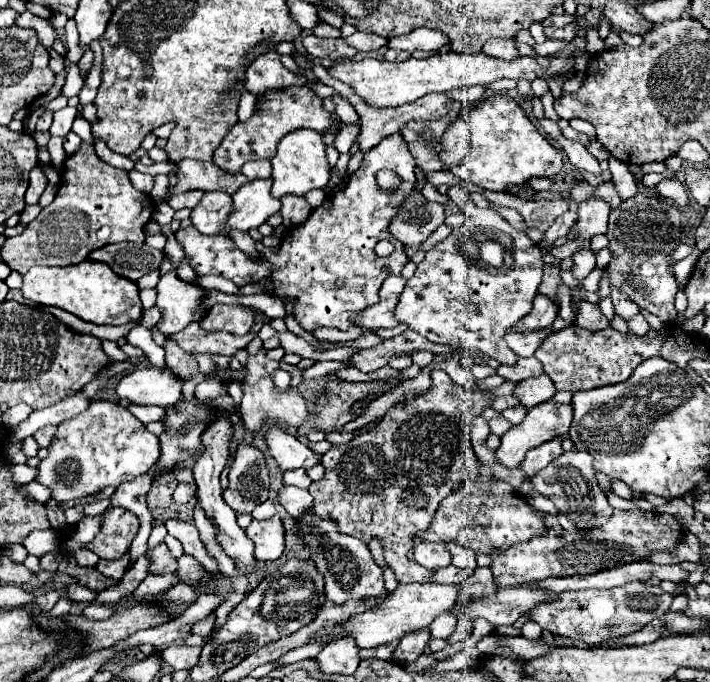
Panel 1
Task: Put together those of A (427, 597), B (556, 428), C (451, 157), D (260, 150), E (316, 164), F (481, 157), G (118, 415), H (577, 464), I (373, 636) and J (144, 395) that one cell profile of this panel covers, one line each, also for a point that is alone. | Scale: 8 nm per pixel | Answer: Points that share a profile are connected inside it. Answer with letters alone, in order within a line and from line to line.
A I
B
C
D
E
F
G
H
J

